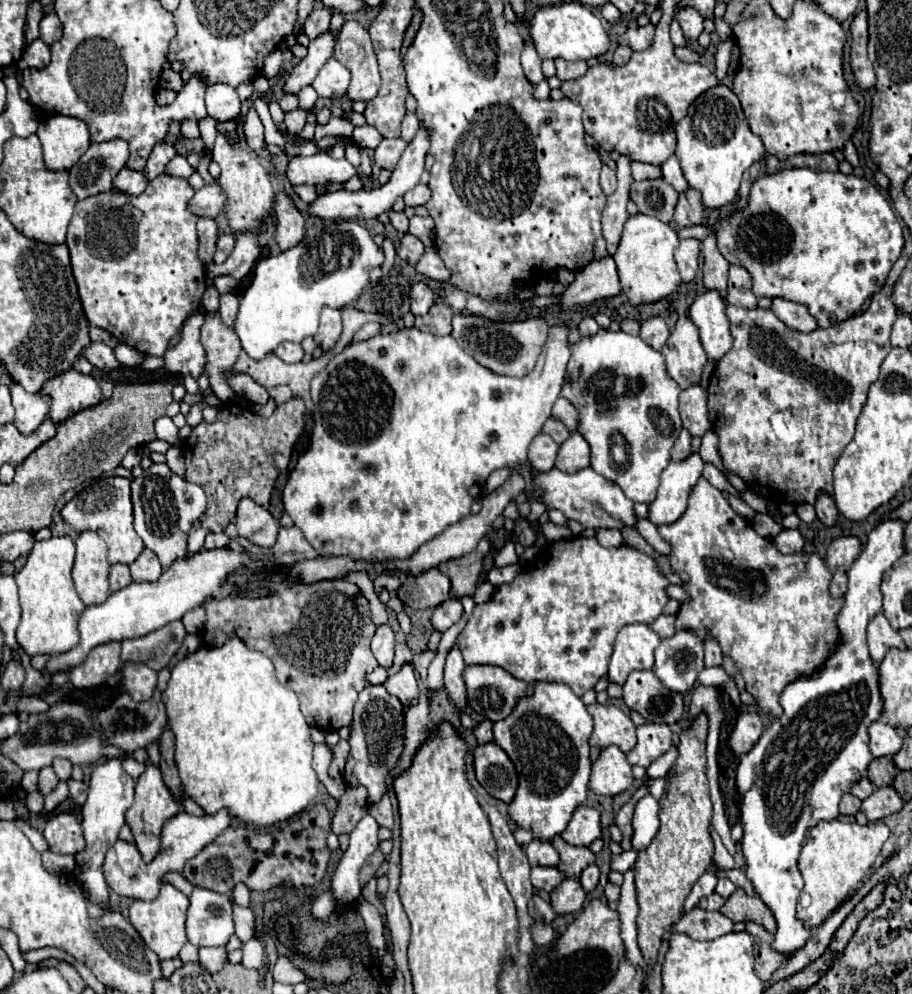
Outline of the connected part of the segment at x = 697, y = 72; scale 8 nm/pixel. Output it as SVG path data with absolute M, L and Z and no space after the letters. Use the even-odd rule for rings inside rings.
M656 29L654 41L646 51L632 53L630 61L626 65L614 65L614 63L596 63L594 67L588 69L588 73L580 79L574 81L564 81L562 83L562 93L578 103L584 113L582 113L582 123L584 129L590 137L596 139L598 147L606 151L618 151L620 155L628 157L630 161L640 161L640 163L652 163L652 165L662 165L676 149L676 133L674 127L676 123L684 117L686 109L692 105L692 101L702 95L704 91L712 89L718 85L718 79L714 73L702 65L702 63L682 63L674 55L674 45L668 37L668 29ZM654 99L658 99L672 117L662 117L654 115Z

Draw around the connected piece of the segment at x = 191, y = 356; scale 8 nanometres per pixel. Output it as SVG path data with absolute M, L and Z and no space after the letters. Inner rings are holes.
M194 313L188 317L182 329L182 341L168 349L164 355L164 367L166 373L182 373L192 375L198 379L204 371L204 349L200 345L200 327L204 323L204 317L200 313Z

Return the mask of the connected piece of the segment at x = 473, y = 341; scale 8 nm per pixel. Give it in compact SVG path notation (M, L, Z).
M454 315L452 319L452 337L458 345L472 355L480 365L492 369L494 373L522 377L530 373L540 357L540 351L550 335L550 325L544 319L528 319L528 321L488 321L478 315Z

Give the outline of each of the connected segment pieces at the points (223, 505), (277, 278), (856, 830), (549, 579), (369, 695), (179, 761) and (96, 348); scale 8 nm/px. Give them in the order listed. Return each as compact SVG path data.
M298 397L278 405L268 419L248 409L236 409L232 413L228 407L236 405L220 407L214 423L202 421L182 443L182 453L186 459L186 479L200 485L208 497L204 515L192 525L188 533L188 555L202 551L206 533L224 531L226 525L234 521L234 487L242 485L244 491L238 491L238 495L248 495L262 507L270 503L274 481L282 471L286 471L292 447L304 429L304 401L300 401Z
M320 221L318 225L310 227L300 245L280 255L258 261L252 285L240 299L240 311L234 323L234 331L242 343L242 349L248 353L248 357L260 361L284 341L300 343L304 337L314 335L318 329L318 317L322 307L328 305L334 309L342 309L344 305L356 301L366 287L370 269L382 265L382 261L384 253L376 247L370 233L358 221Z
M820 821L808 835L806 845L800 851L798 869L804 877L804 889L798 899L796 917L804 927L818 927L828 915L832 915L838 905L852 895L860 881L872 871L876 857L882 851L882 845L890 837L890 829L884 823L858 825L856 821Z
M594 537L562 539L548 543L540 559L510 585L500 585L488 603L476 605L456 643L466 665L496 665L526 683L564 683L582 697L606 675L618 631L630 623L650 625L662 615L670 599L666 593L668 587L670 581L660 573L656 561L626 543L606 549Z
M368 685L354 705L354 721L350 725L350 757L344 769L344 781L348 785L364 785L368 789L368 803L380 801L386 793L386 775L396 765L402 753L402 727L404 705L398 697L390 695L382 685Z
M238 637L228 639L222 647L202 647L172 669L162 699L176 737L174 761L182 789L204 813L212 815L226 807L234 817L264 827L302 813L314 801L318 777L312 769L310 725L298 707L296 693L276 679L274 665L264 653L248 649Z
M92 343L86 351L84 351L86 359L98 367L98 369L106 369L106 371L112 371L112 369L118 369L120 367L120 361L116 359L114 351L104 345L104 343Z

